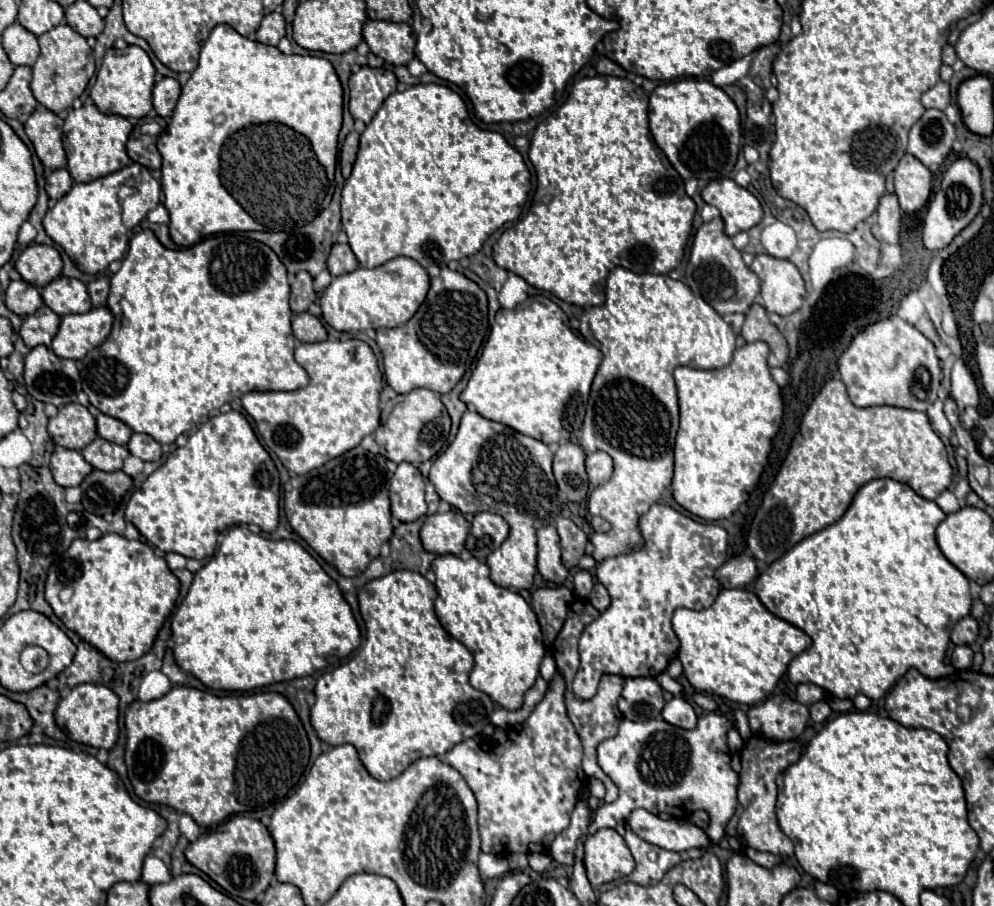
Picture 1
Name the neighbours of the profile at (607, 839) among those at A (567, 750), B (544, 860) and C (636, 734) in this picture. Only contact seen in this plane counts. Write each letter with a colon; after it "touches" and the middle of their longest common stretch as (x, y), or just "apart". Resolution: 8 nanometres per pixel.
A: apart
B: apart
C: touches (608, 827)

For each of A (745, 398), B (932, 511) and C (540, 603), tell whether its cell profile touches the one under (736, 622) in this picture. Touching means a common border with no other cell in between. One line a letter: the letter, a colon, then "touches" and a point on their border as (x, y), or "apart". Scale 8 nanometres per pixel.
A: apart
B: touches (786, 622)
C: apart

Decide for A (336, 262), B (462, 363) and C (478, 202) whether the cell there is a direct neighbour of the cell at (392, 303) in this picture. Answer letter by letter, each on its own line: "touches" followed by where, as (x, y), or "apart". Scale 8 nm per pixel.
A: touches (347, 272)
B: touches (407, 320)
C: touches (395, 258)

